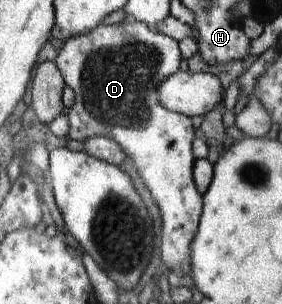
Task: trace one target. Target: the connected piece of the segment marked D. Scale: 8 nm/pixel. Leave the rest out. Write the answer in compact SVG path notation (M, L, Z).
M129 19L123 23L106 26L101 23L88 34L66 36L65 45L60 51L52 54L54 64L58 67L61 77L68 85L76 100L66 115L69 122L68 137L70 140L84 142L96 136L108 137L132 160L136 171L150 197L158 206L162 219L162 250L163 271L186 275L191 273L190 243L199 227L203 209L203 197L197 191L193 172L195 158L192 152L196 129L192 119L183 114L170 112L159 103L157 89L169 76L177 73L182 63L179 43L172 37L159 33L146 23Z

